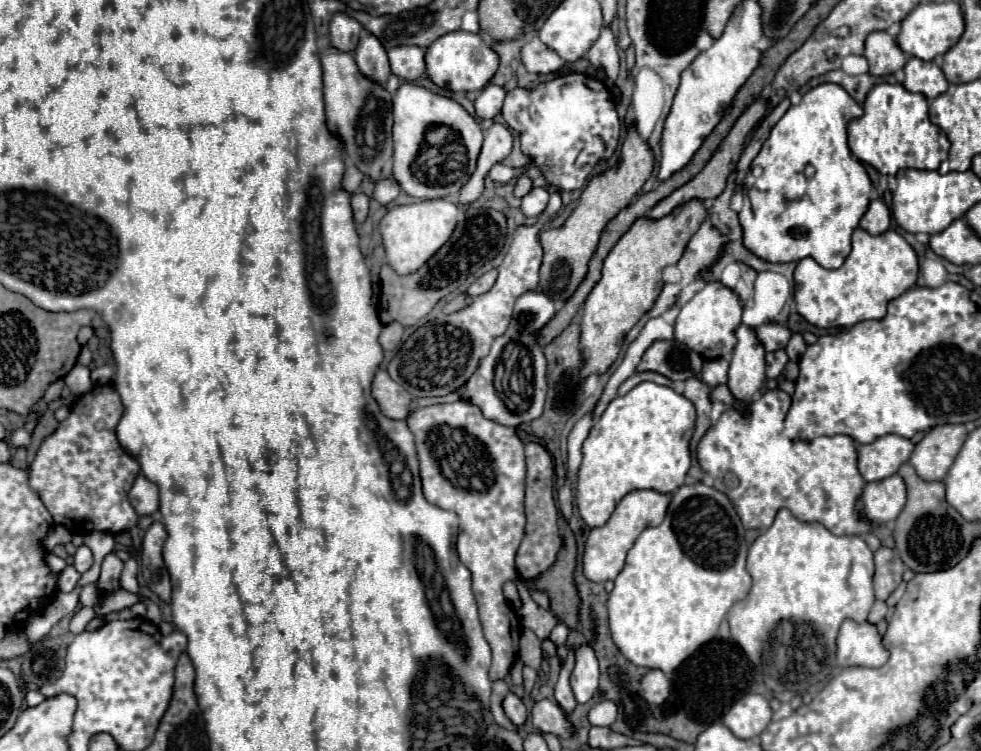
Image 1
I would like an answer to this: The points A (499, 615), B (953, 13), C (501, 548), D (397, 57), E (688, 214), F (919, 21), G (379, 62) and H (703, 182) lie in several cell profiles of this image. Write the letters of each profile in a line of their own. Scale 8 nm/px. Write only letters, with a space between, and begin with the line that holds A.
A C
B F
D
E
G
H

